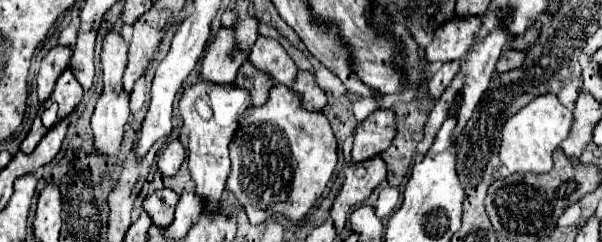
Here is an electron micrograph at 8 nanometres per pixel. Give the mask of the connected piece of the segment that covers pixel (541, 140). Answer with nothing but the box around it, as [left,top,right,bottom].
[501,93,573,173]

